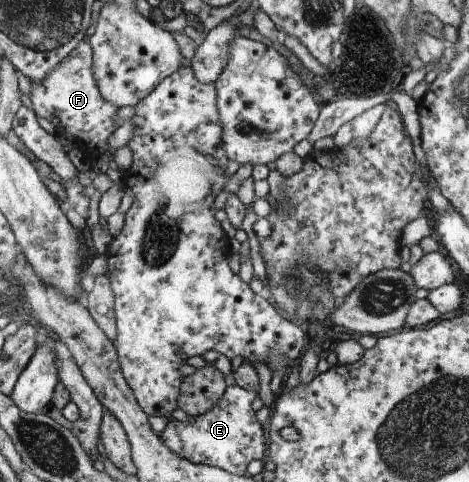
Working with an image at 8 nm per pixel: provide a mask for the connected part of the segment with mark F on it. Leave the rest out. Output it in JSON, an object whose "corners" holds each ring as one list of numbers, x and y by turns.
{"corners":[[89,43,78,44,44,80,32,84,29,97,38,117,62,125,66,133,75,137,78,148,91,165,103,153,113,155,114,150,108,150,108,137,118,128,115,124,118,107,105,100,97,85,93,73,93,49]]}

